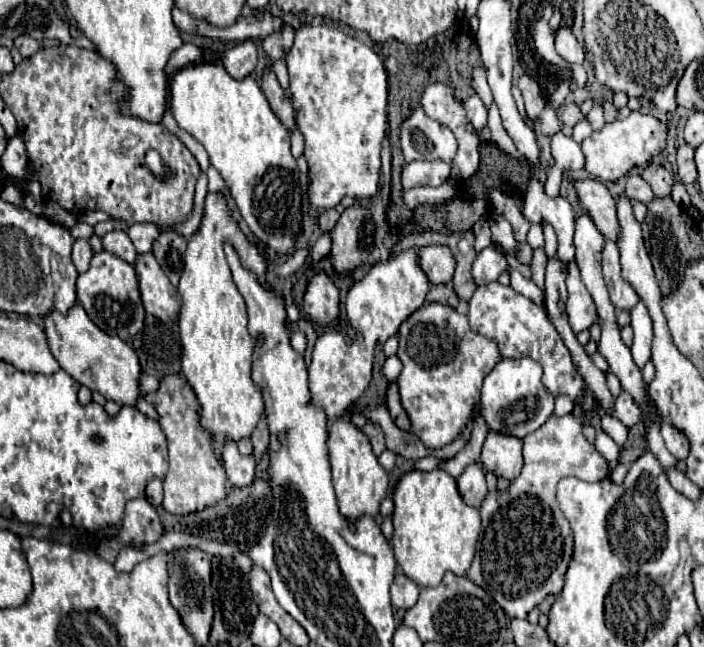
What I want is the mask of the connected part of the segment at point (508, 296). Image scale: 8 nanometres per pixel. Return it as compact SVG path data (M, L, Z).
M490 283L486 287L478 287L474 297L470 299L470 309L468 309L468 319L470 327L498 343L500 357L532 357L538 361L544 369L542 383L552 395L568 395L576 407L580 407L580 413L586 419L592 419L594 411L600 407L600 401L594 397L594 393L588 389L584 383L582 375L578 373L572 355L564 341L560 339L558 331L554 325L548 321L546 311L532 303L528 297L516 293L512 287L504 287L500 283Z

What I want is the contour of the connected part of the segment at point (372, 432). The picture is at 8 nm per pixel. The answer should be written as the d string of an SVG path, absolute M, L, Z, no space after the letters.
M366 423L362 427L362 433L368 437L368 441L370 441L370 445L372 445L372 449L374 449L376 455L380 455L386 449L386 445L384 445L384 433L382 433L382 429L380 429L378 423Z

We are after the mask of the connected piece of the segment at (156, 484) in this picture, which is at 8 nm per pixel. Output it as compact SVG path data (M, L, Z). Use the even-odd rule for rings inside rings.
M154 479L154 481L148 483L148 487L146 487L146 499L154 507L158 507L162 503L162 481L160 479Z

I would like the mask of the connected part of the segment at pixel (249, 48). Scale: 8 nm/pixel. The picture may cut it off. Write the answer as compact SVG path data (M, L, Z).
M242 41L242 43L236 43L234 47L230 47L226 51L224 67L234 79L242 79L254 71L256 59L258 59L256 43L254 41Z

